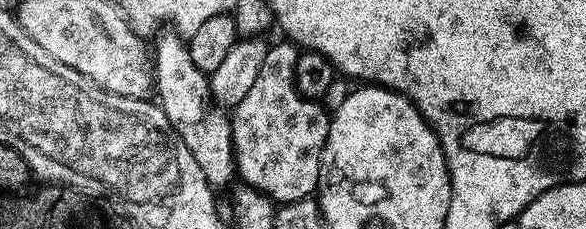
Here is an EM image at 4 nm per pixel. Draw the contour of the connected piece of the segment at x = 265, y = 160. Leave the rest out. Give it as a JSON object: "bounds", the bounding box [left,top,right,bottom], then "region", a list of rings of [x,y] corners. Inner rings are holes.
{"bounds":[231,39,330,203],"region":[[[288,39],[272,42],[267,55],[263,55],[263,67],[259,67],[259,76],[245,98],[232,106],[231,122],[233,126],[233,151],[236,161],[236,176],[242,182],[265,193],[274,203],[298,201],[304,197],[313,197],[321,183],[321,156],[327,143],[330,114],[325,113],[321,101],[312,101],[301,96],[295,87],[295,63],[298,46]]]}

